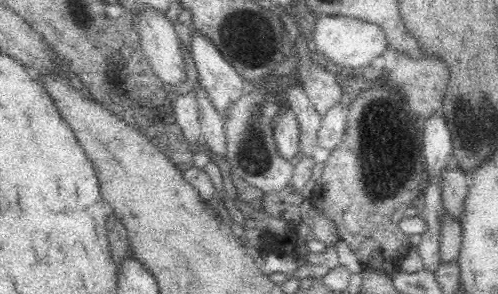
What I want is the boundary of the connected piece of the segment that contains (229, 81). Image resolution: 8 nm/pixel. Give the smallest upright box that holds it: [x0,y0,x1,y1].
[188,24,246,119]

